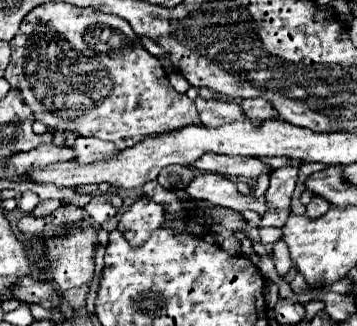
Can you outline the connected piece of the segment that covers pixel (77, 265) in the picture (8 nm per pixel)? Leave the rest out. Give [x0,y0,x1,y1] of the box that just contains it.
[18,204,100,310]

